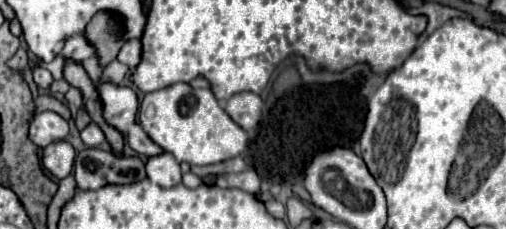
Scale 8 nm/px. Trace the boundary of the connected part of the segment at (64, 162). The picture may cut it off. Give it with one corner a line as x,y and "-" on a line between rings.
61,141
61,155
41,155
41,161
51,175
55,175
57,179
63,179
71,173
73,157
75,157
73,147
67,141

